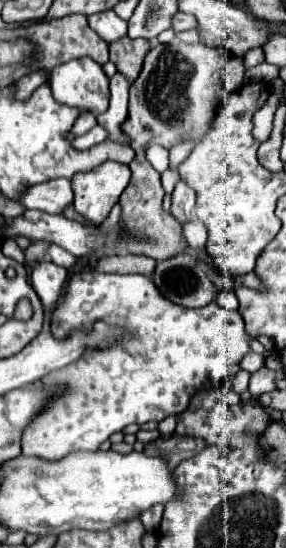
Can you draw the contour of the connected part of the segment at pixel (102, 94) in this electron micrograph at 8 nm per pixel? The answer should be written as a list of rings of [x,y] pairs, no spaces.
[[[90,57],[70,59],[54,67],[48,83],[58,103],[92,113],[102,113],[108,109],[110,81],[102,71],[102,65],[94,63]]]

